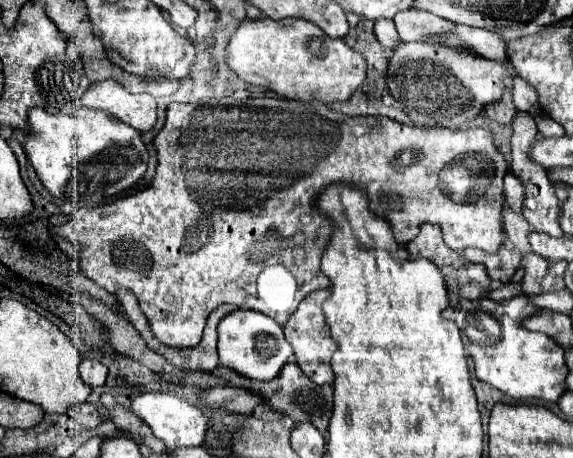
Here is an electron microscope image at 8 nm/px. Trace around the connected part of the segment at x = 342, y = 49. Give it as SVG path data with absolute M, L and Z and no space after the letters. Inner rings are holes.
M301 18L247 20L225 48L227 66L249 84L267 84L275 94L301 102L347 102L367 78L367 60L341 38L327 36L317 24Z

